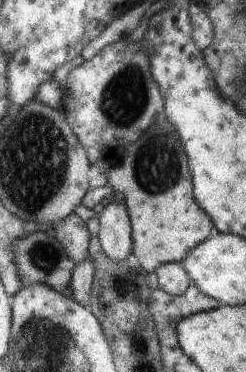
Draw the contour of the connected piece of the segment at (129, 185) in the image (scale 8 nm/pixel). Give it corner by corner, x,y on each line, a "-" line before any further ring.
162,117
127,149
122,162
107,175
107,186
124,195
134,230
132,259
148,273
168,262
180,263
191,249
207,240
212,220
192,195
188,159
176,129

